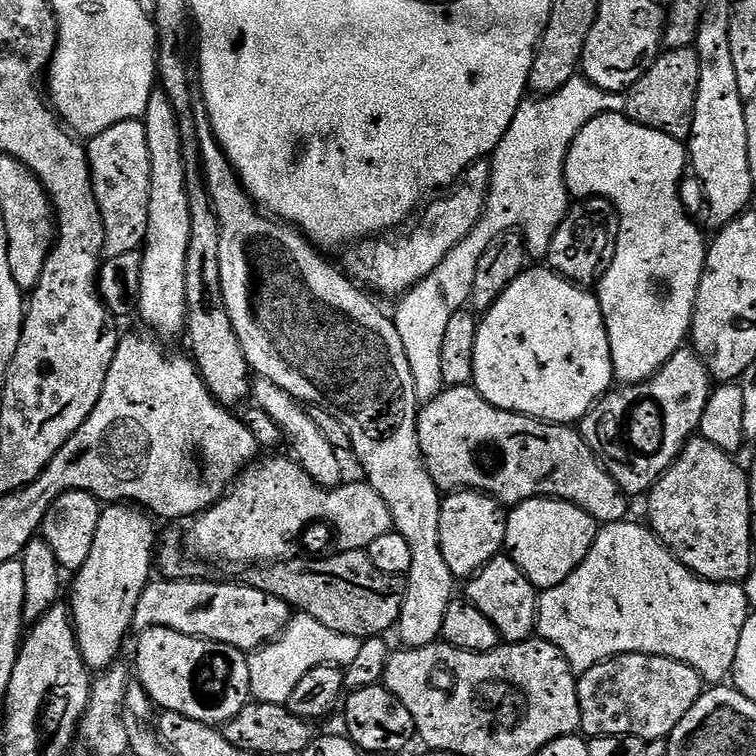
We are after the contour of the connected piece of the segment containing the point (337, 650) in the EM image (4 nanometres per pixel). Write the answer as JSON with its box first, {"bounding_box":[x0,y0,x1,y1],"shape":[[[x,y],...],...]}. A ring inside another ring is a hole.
{"bounding_box":[250,614,362,705],"shape":[[[303,614],[293,615],[286,630],[278,637],[251,653],[250,666],[251,699],[261,704],[287,705],[290,694],[298,687],[298,682],[323,664],[346,666],[358,658],[362,641],[357,636],[343,636],[334,630],[326,630],[322,622]]]}

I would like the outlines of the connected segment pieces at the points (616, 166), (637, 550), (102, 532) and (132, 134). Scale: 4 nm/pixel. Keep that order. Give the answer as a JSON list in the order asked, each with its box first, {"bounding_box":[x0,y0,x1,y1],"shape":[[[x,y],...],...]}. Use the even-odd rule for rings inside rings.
[{"bounding_box":[564,112,708,385],"shape":[[[607,112],[582,126],[578,138],[568,148],[568,157],[564,167],[564,177],[568,187],[569,197],[591,198],[600,196],[603,200],[610,200],[616,207],[616,213],[620,219],[620,229],[618,230],[618,242],[616,243],[616,257],[614,262],[606,270],[606,274],[600,279],[598,285],[598,299],[600,309],[604,315],[604,325],[606,334],[610,342],[610,354],[612,355],[612,375],[621,385],[641,384],[643,380],[648,380],[656,373],[661,366],[668,361],[679,348],[685,347],[692,331],[692,315],[696,312],[696,295],[700,279],[704,273],[704,259],[708,257],[708,244],[706,236],[700,233],[700,228],[688,217],[688,212],[684,209],[684,204],[680,201],[680,179],[690,168],[690,157],[687,147],[681,141],[676,140],[670,134],[659,132],[656,128],[647,128],[638,122],[634,122],[628,115],[618,112]]]},{"bounding_box":[536,518,750,685],"shape":[[[625,518],[617,524],[603,525],[596,533],[594,546],[590,546],[590,554],[586,554],[578,570],[574,570],[566,582],[539,593],[536,606],[539,639],[558,646],[577,674],[590,670],[590,666],[598,666],[598,662],[611,656],[650,654],[690,666],[709,685],[727,681],[738,654],[742,626],[746,626],[750,615],[743,583],[719,584],[695,576],[662,541],[652,535],[651,527],[643,523],[631,524],[630,521]]]},{"bounding_box":[70,502,158,670],"shape":[[[124,502],[113,503],[101,511],[100,517],[98,518],[98,530],[94,530],[94,546],[90,546],[90,558],[86,558],[86,562],[74,574],[73,580],[76,581],[72,584],[72,600],[70,599],[72,626],[76,630],[76,645],[79,646],[82,658],[89,669],[107,670],[111,664],[117,663],[121,659],[120,647],[123,646],[128,632],[131,633],[133,631],[132,619],[134,618],[134,610],[138,606],[138,598],[142,598],[144,587],[150,583],[154,576],[154,553],[158,547],[158,528],[155,528],[152,523],[154,523],[153,517],[147,511],[141,510],[136,506],[129,506]]]},{"bounding_box":[86,120,150,258],"shape":[[[140,120],[118,122],[110,130],[91,137],[86,144],[88,161],[92,171],[94,194],[104,223],[104,256],[111,258],[118,254],[137,251],[146,238],[148,225],[148,207],[150,206],[150,146],[146,146],[146,130]]]}]

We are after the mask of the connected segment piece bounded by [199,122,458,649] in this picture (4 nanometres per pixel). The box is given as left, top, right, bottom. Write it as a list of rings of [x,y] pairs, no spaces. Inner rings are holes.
[[[201,123],[199,130],[204,184],[220,220],[222,298],[226,298],[226,310],[230,314],[230,322],[234,322],[234,334],[238,334],[238,342],[242,342],[249,369],[259,379],[269,380],[274,382],[274,386],[286,389],[294,399],[305,405],[326,409],[338,418],[338,422],[342,422],[342,426],[346,426],[352,443],[351,451],[356,452],[364,467],[363,479],[386,502],[394,531],[402,534],[410,545],[410,570],[398,625],[400,640],[404,643],[401,645],[410,649],[435,644],[441,639],[442,622],[446,622],[446,610],[452,605],[452,591],[458,580],[450,574],[450,566],[446,566],[446,557],[442,555],[438,534],[442,493],[434,478],[430,478],[424,465],[424,455],[420,452],[416,433],[418,401],[414,374],[412,364],[406,358],[402,338],[398,338],[395,319],[389,313],[387,316],[364,293],[367,291],[363,287],[353,283],[339,267],[336,269],[324,257],[327,255],[321,254],[303,232],[258,210],[233,170],[228,155],[212,135],[212,125]]]

